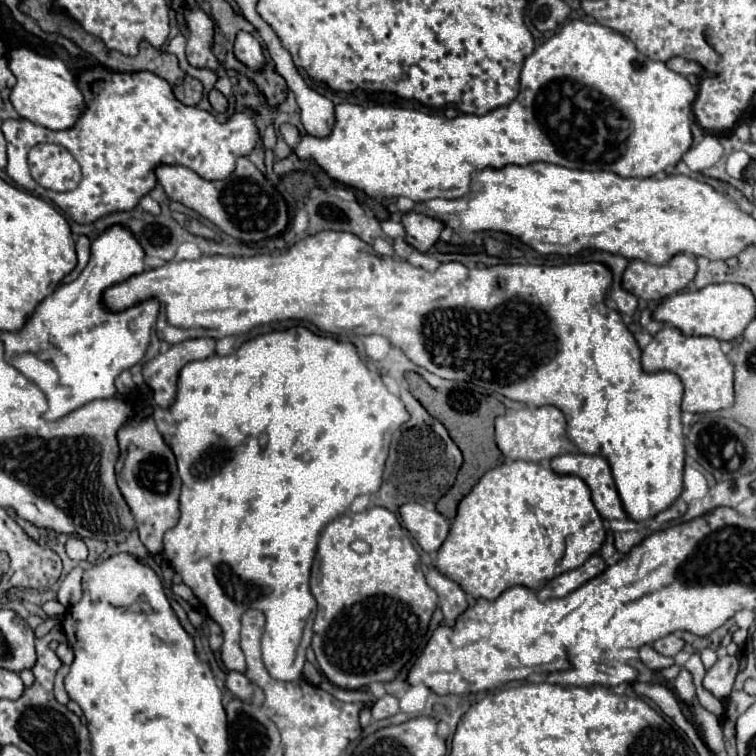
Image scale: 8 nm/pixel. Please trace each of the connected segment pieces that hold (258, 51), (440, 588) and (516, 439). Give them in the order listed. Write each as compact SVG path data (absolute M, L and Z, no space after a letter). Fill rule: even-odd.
M239 32L235 38L234 54L239 62L247 64L251 70L259 70L265 64L263 48L257 40L247 32Z
M439 570L427 572L427 584L439 594L439 606L445 616L447 626L455 626L457 618L469 608L465 592L449 578L445 578Z
M555 406L541 408L521 408L515 412L505 412L495 418L495 440L503 456L511 460L541 462L551 460L553 456L575 452L575 444L565 434L565 416Z

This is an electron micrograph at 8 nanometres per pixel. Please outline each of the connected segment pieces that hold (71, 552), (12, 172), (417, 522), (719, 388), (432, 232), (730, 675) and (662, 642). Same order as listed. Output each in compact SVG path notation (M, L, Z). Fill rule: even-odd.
M70 536L65 544L66 553L73 560L84 561L88 557L88 549L78 536Z
M99 66L83 72L77 78L77 86L85 96L87 110L71 130L53 132L29 120L3 122L9 178L25 186L27 192L51 200L77 224L91 224L105 214L135 208L155 188L155 168L159 164L181 164L205 180L223 180L235 170L237 158L247 156L259 140L253 110L235 112L221 124L209 112L181 104L167 80L161 80L153 72L109 72ZM187 130L191 132L189 140ZM39 142L59 144L77 158L83 178L75 190L51 192L31 178L27 154Z
M417 502L399 506L401 520L409 534L425 552L435 552L449 534L449 522L437 510L427 510Z
M663 326L651 340L647 348L643 348L643 358L641 358L643 370L645 372L659 372L659 370L669 370L677 374L683 382L683 410L691 414L703 414L703 412L715 412L729 408L733 404L733 366L727 360L727 356L721 352L721 346L715 338L711 336L685 336L673 326Z
M419 212L403 214L401 224L405 226L405 242L411 244L419 252L429 252L429 248L439 240L443 224L435 218L429 218Z
M721 656L707 670L707 674L703 678L703 688L723 700L729 696L737 672L739 672L739 660L735 656Z
M669 634L665 638L655 640L653 648L663 656L675 656L677 652L681 652L685 648L685 640L681 636L677 636L677 634Z

